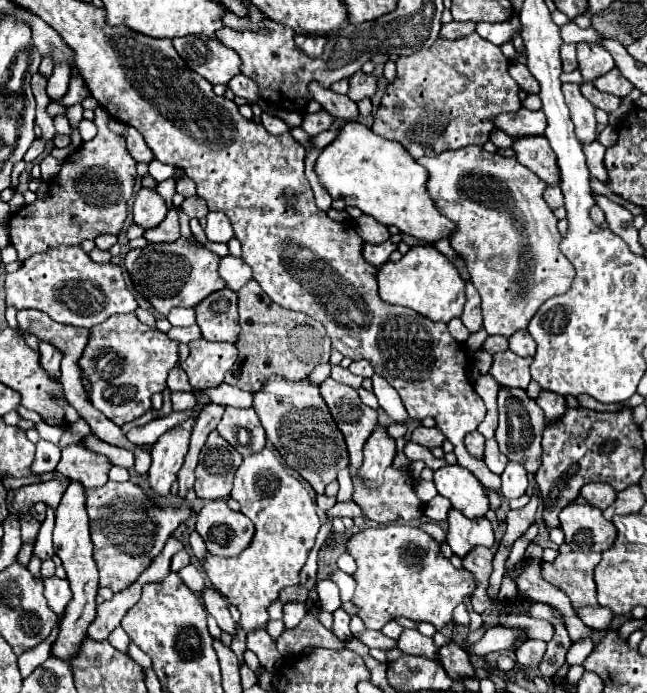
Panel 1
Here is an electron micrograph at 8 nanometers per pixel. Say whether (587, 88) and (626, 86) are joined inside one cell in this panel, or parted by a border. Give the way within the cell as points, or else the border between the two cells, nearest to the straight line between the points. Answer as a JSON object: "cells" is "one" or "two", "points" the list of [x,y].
{"cells":"two","points":[[593,82],[598,91],[603,91],[604,93],[611,93],[612,95],[621,98]]}

